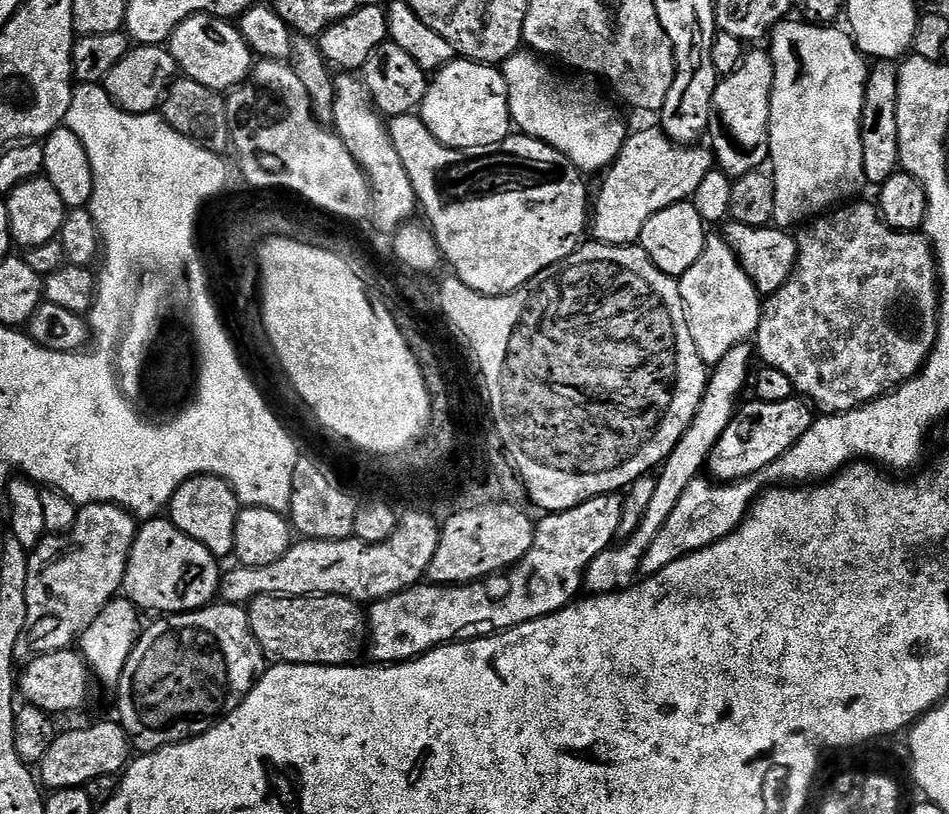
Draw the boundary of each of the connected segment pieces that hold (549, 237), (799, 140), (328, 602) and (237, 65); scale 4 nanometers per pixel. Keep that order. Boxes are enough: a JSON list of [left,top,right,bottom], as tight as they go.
[[387,114,590,296],[768,18,870,230],[247,596,362,664],[170,16,254,94]]

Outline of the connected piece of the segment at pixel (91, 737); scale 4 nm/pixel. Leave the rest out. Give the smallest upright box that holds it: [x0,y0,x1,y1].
[38,720,130,789]

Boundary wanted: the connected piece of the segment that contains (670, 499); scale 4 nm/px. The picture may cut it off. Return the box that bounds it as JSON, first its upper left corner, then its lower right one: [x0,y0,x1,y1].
[582,346,754,593]

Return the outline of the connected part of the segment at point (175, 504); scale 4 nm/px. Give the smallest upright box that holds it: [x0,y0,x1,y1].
[166,476,241,558]

